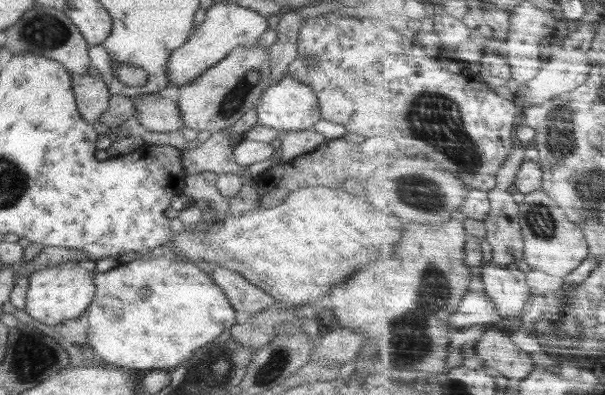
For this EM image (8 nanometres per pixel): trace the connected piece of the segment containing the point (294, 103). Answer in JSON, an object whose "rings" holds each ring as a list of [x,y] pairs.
{"rings":[[[290,74],[282,76],[276,84],[267,87],[256,106],[258,123],[280,131],[311,130],[316,122],[321,119],[320,107],[314,90],[302,82],[292,78]]]}

